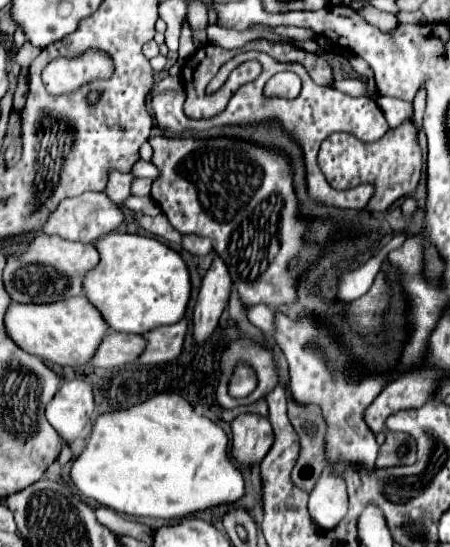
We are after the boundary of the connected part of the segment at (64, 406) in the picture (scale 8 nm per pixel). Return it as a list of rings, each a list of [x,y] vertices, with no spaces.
[[[84,379],[64,381],[54,399],[46,407],[46,417],[60,433],[64,443],[86,439],[92,431],[94,391],[92,383]]]

